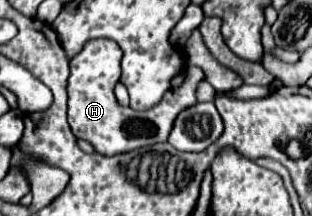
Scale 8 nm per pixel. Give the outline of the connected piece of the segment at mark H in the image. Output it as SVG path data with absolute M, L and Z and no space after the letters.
M109 38L91 40L71 60L71 74L67 80L67 94L69 94L67 122L77 138L91 142L93 148L105 156L129 152L157 142L167 142L179 112L197 102L197 96L195 96L197 84L205 78L199 66L187 66L187 74L181 86L177 86L175 90L169 90L161 98L161 102L149 108L147 112L135 112L131 108L121 108L113 94L113 88L121 76L121 58L123 58L123 52L115 40L109 40Z

